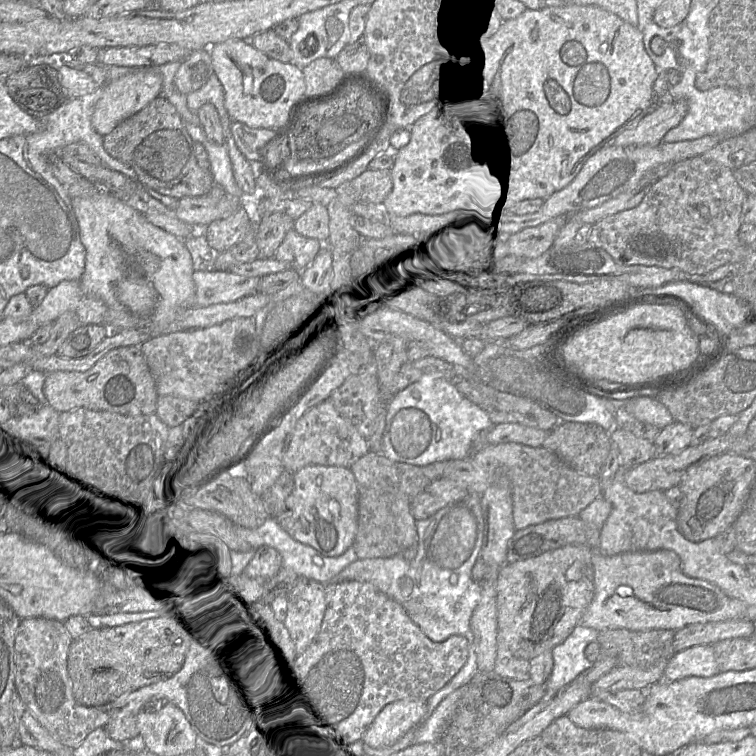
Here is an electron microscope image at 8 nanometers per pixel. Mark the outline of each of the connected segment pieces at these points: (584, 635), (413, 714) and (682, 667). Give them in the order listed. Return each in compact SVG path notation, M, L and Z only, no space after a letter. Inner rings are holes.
M578 624L564 642L552 649L553 669L545 683L546 697L555 696L593 666L584 651L589 643L596 642L598 633Z
M398 700L387 704L370 724L354 737L371 748L393 745L410 729L424 721L427 700Z
M697 645L674 653L664 671L665 681L690 676L711 677L720 671L712 645Z

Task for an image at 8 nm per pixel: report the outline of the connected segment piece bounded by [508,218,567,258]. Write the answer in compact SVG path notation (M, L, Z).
M553 218L539 225L514 229L510 233L511 250L522 256L536 258L552 247L567 218Z

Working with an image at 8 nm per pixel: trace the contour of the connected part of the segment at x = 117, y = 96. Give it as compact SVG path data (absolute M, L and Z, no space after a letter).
M157 67L140 68L116 80L107 81L101 87L102 94L94 104L90 121L93 129L104 136L110 133L121 121L132 116L162 93L162 76Z

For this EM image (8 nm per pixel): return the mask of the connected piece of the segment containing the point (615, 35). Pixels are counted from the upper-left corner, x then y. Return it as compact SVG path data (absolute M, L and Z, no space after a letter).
M571 5L527 9L517 16L508 17L502 28L474 55L446 94L413 123L410 141L405 146L393 150L394 164L390 170L393 188L381 206L389 214L408 216L414 213L446 213L458 209L514 207L527 196L548 198L567 186L593 154L606 146L611 146L623 131L637 126L653 104L653 84L658 72L659 69L645 50L640 29L601 7Z

